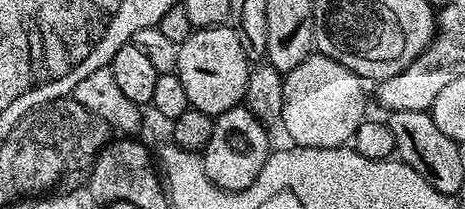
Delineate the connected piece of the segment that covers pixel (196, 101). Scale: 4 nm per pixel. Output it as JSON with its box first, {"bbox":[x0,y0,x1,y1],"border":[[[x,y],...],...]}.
{"bbox":[176,24,250,115],"border":[[[223,24],[197,29],[179,46],[176,73],[182,79],[182,87],[186,87],[186,99],[191,108],[215,115],[243,102],[250,58],[231,27]]]}

